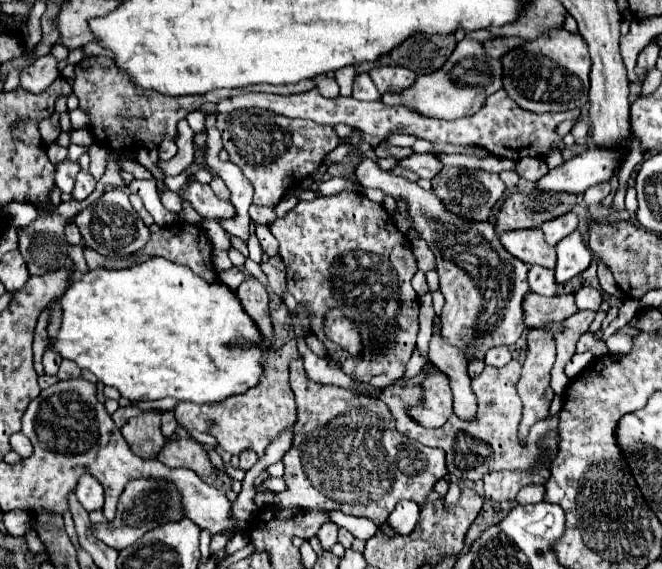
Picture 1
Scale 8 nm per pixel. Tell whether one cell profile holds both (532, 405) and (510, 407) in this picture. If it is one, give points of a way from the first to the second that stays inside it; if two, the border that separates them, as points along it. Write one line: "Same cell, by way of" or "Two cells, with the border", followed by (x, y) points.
Two cells, with the border (520, 379), (516, 385), (518, 395), (520, 396), (520, 401), (522, 401), (522, 416), (519, 422), (518, 434)

